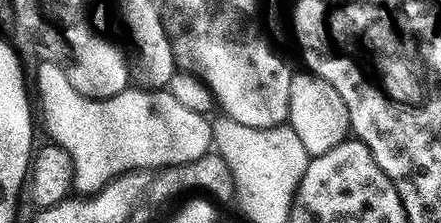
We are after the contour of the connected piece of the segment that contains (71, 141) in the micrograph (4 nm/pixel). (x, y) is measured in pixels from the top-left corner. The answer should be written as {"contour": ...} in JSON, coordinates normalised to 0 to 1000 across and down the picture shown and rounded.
{"contour":[[[138,283],[116,287],[107,363],[122,390],[143,390],[168,444],[100,448],[91,552],[111,637],[143,659],[154,704],[163,704],[168,857],[179,879],[211,874],[268,785],[286,785],[293,767],[347,771],[404,749],[410,731],[449,717],[483,664],[478,538],[420,484],[383,399],[297,381],[243,444],[211,444],[163,381]]]}

